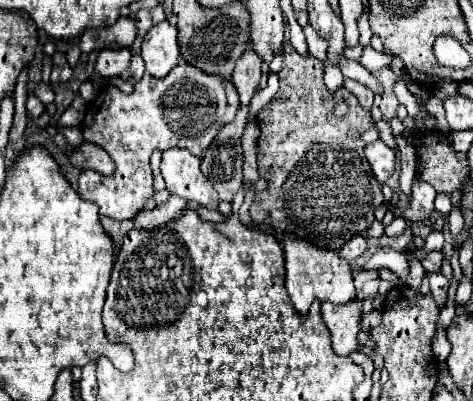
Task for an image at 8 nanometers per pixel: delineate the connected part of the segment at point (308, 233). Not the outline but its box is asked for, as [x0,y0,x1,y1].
[249,43,383,251]

